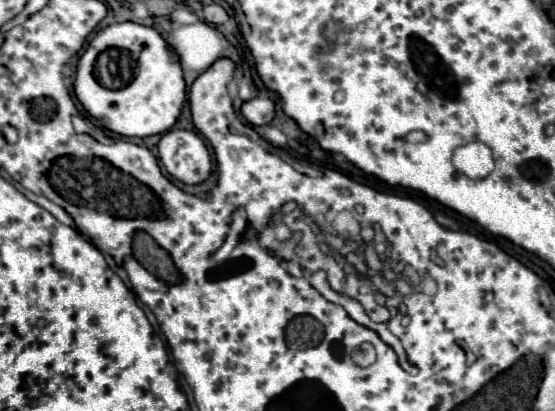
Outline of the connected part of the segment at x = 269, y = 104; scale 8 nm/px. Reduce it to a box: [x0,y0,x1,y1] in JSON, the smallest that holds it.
[241,97,275,125]

